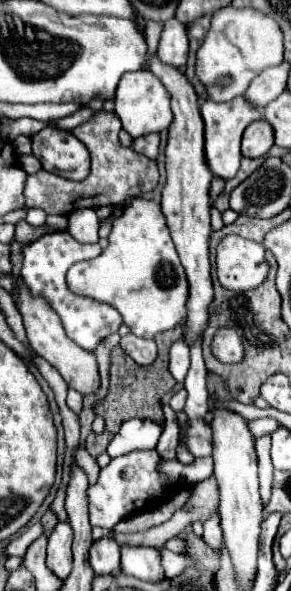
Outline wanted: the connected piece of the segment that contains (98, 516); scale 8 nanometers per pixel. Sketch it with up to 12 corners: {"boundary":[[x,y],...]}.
{"boundary":[[155,449],[111,459],[87,489],[91,527],[173,497]]}

